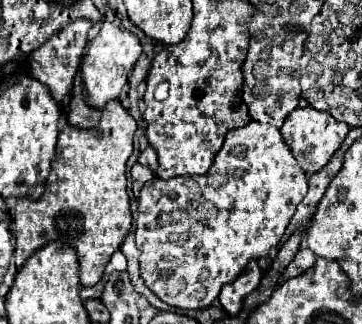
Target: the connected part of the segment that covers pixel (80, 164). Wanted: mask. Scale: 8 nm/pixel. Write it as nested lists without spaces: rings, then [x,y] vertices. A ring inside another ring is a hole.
[[[118,99],[108,101],[102,109],[102,119],[96,129],[76,129],[72,125],[62,127],[44,193],[36,201],[24,197],[16,199],[16,267],[48,241],[64,241],[78,253],[80,283],[92,287],[100,281],[106,263],[132,227],[126,191],[126,161],[132,155],[134,133],[136,121]]]

